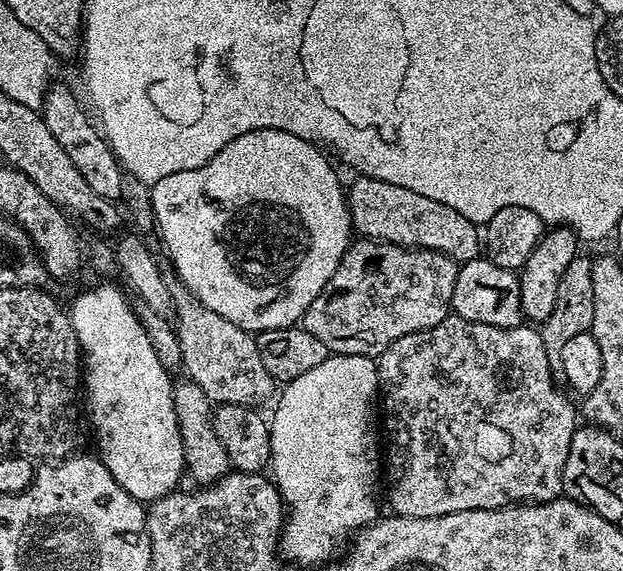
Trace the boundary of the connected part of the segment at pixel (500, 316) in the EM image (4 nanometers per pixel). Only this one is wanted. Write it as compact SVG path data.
M487 256L463 263L456 271L451 313L459 318L474 320L478 324L490 324L498 328L510 328L525 321L522 312L520 276L515 270L498 268Z

